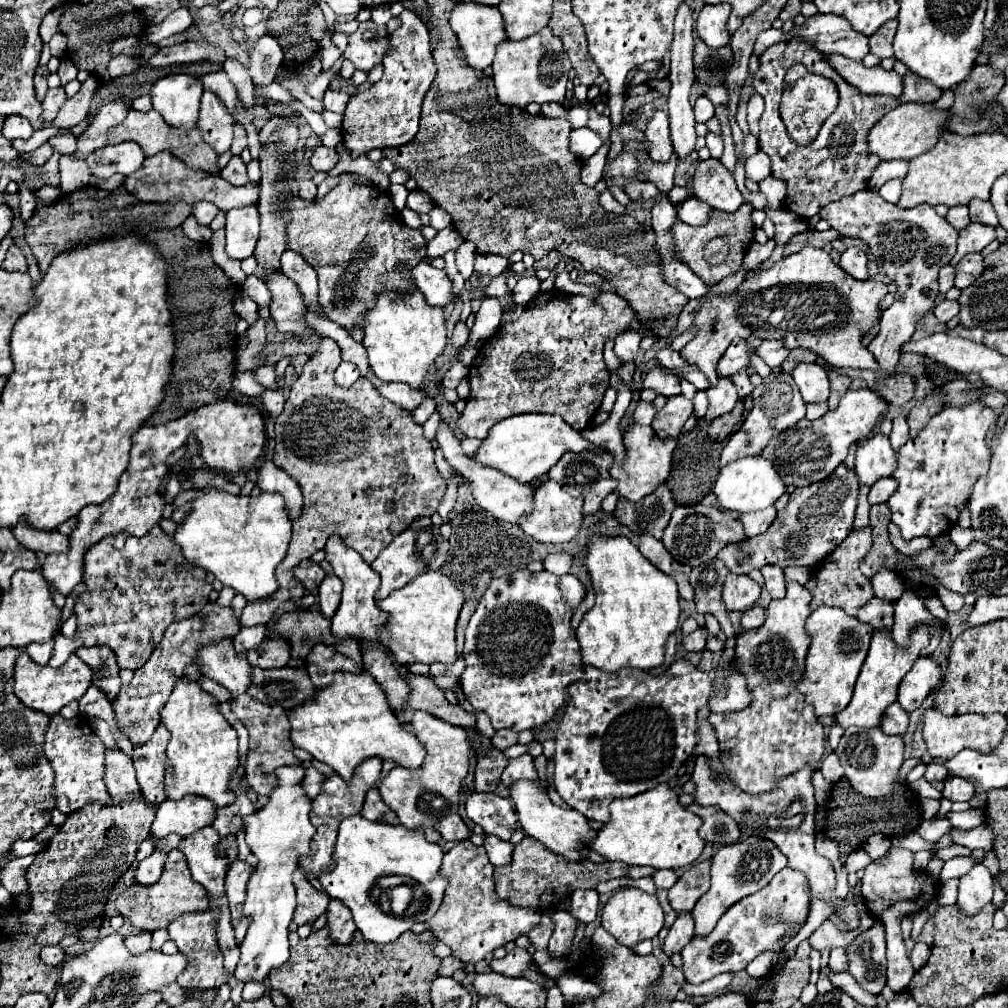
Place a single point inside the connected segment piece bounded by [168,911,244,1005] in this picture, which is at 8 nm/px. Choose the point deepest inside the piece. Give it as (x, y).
(194, 934)

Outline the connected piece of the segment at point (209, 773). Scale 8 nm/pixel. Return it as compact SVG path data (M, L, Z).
M180 677L168 703L160 711L160 721L170 731L170 743L166 749L170 759L170 769L166 775L168 797L180 799L188 793L194 793L208 797L218 809L232 803L234 793L228 791L228 781L232 769L238 765L238 735L220 713L218 701L196 681Z

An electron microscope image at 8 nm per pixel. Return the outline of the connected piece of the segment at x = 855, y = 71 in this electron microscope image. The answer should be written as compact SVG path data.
M828 55L830 65L860 93L870 95L894 95L898 97L904 89L902 77L896 71L882 67L864 67L862 61L852 61L842 55Z

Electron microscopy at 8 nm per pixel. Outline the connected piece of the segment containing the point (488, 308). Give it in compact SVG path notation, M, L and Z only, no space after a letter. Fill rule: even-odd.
M488 297L488 303L482 303L476 321L470 330L468 345L475 345L479 340L488 340L500 327L502 319L502 305L496 297Z

